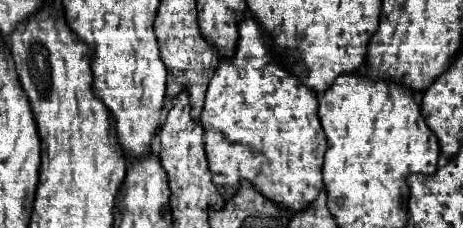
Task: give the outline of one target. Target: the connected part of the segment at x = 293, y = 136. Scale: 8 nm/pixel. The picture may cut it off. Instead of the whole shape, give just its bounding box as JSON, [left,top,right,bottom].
[201,16,327,212]

